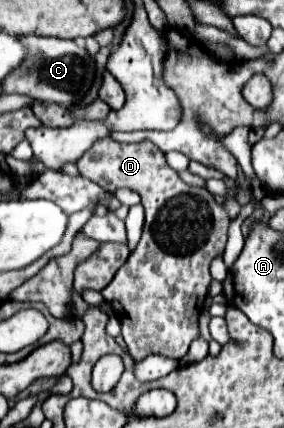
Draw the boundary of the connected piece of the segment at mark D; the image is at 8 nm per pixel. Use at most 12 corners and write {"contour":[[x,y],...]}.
{"contour":[[96,141],[78,161],[142,197],[142,239],[104,299],[134,361],[198,337],[230,215],[164,153]]}

